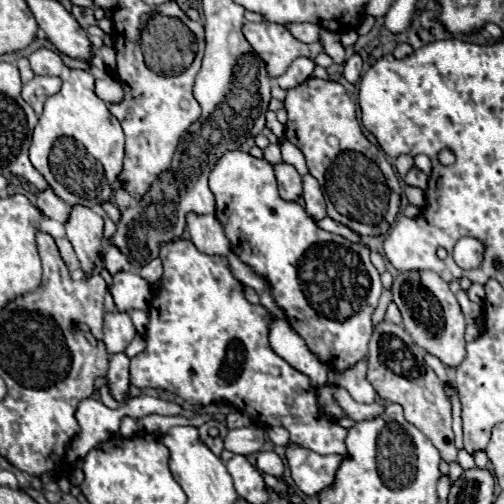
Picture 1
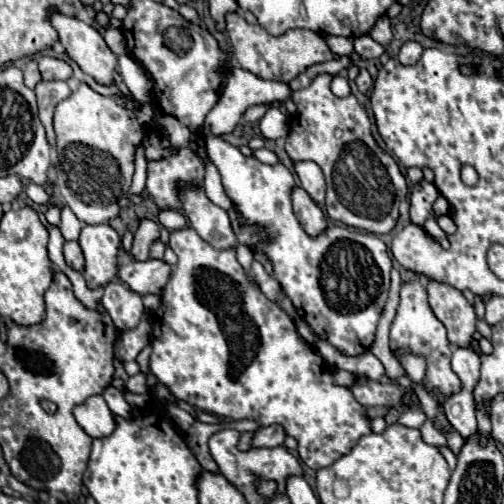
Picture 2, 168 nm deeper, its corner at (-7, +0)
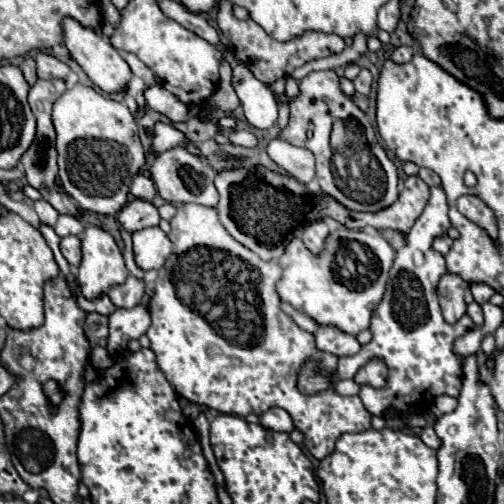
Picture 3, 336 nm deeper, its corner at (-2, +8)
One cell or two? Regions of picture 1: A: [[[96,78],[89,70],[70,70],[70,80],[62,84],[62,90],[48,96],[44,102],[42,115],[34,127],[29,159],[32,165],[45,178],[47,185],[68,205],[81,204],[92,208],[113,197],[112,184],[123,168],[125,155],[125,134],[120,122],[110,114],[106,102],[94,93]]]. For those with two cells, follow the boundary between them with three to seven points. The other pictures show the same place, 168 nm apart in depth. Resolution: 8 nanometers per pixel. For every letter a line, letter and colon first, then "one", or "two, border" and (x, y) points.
A: one

